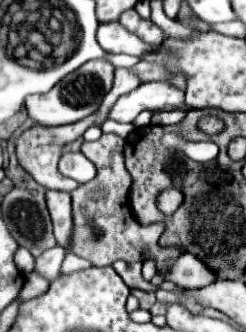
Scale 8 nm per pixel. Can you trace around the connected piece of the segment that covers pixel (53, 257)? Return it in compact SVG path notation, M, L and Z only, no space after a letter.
M54 246L46 250L42 256L36 258L36 272L46 276L48 280L56 280L60 276L60 266L64 256L66 256L66 250L62 250L62 246Z

